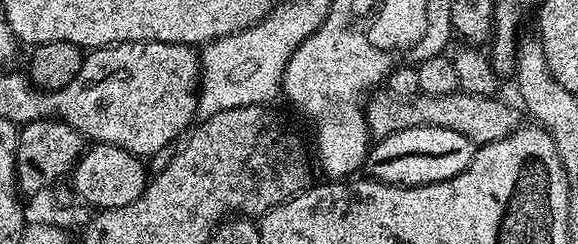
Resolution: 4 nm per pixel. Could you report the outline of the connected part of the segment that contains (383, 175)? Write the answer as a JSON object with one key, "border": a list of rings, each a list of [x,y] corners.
{"border":[[[424,124],[380,138],[370,148],[363,169],[364,172],[369,172],[366,174],[372,180],[381,181],[384,185],[434,185],[468,169],[474,154],[474,143],[467,139],[467,135],[441,127],[427,127]]]}

